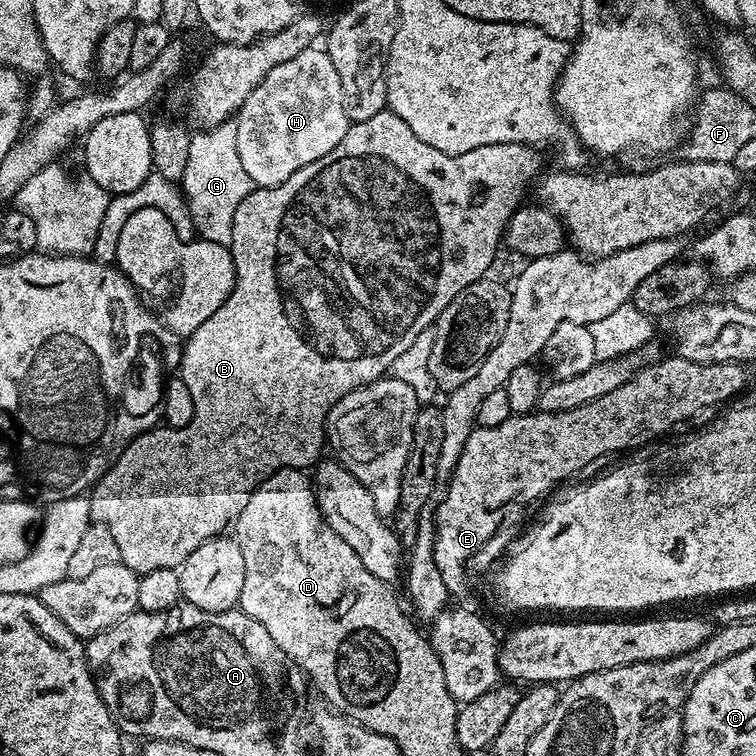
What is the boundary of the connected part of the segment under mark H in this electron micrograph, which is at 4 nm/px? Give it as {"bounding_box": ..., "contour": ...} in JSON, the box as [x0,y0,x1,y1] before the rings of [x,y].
{"bounding_box":[234,46,350,188],"contour":[[[313,46],[302,50],[302,54],[290,58],[290,62],[282,62],[270,70],[246,98],[246,102],[234,117],[236,125],[236,141],[238,142],[238,158],[242,158],[242,166],[246,174],[250,174],[253,185],[258,188],[273,188],[290,178],[302,166],[310,166],[310,162],[318,162],[346,134],[350,121],[344,109],[344,91],[338,78],[338,70],[330,62],[327,51],[323,47]]]}

